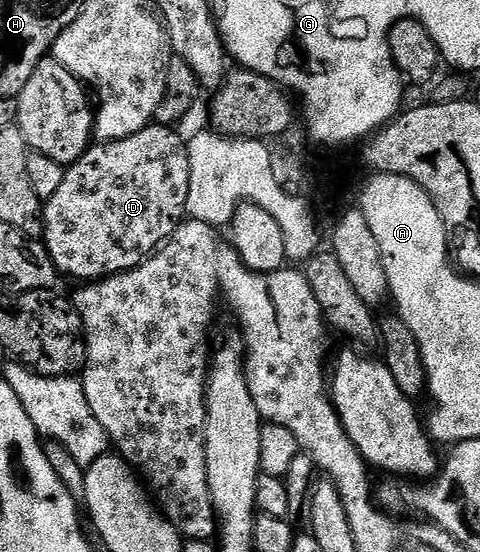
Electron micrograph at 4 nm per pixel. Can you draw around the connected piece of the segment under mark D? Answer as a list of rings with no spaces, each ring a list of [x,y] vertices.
[[[149,125],[130,137],[122,137],[118,141],[97,142],[89,146],[88,152],[77,163],[71,164],[62,177],[62,185],[54,197],[50,197],[44,205],[44,247],[50,253],[57,272],[61,276],[69,275],[76,281],[95,281],[106,279],[110,275],[120,275],[124,271],[132,271],[138,265],[145,263],[166,240],[179,229],[186,218],[187,193],[190,192],[190,157],[185,136],[180,136],[179,130],[168,125]]]

